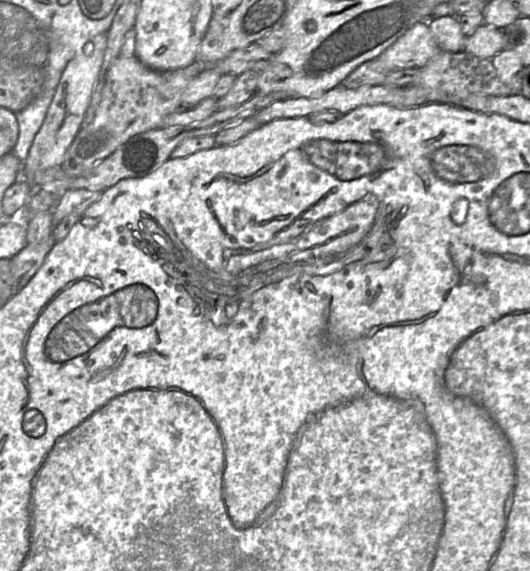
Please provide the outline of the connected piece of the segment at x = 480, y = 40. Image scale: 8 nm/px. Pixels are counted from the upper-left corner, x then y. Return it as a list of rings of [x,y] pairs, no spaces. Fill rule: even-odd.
[[[483,24],[476,31],[466,36],[464,52],[473,54],[479,58],[492,59],[496,54],[500,53],[507,47],[507,36],[502,29]]]

